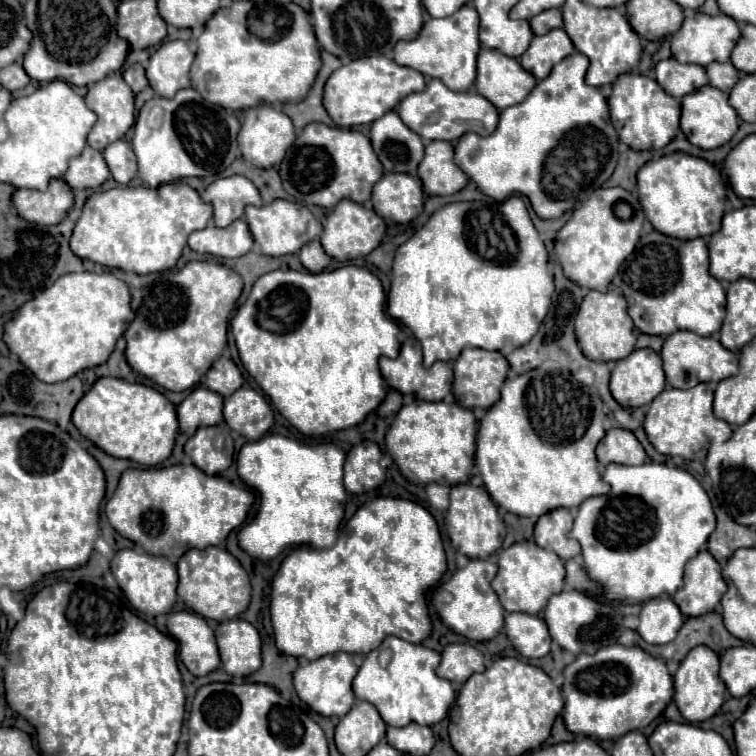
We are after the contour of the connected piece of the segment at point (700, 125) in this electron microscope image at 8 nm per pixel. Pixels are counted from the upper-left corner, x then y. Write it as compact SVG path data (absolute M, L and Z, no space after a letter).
M704 85L702 89L686 95L682 99L682 121L680 127L688 141L700 149L716 149L728 143L734 133L738 131L738 115L728 105L728 95L720 89L714 89L710 85Z

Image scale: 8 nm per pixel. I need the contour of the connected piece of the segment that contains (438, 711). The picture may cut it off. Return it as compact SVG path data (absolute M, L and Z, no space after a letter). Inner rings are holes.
M390 635L382 641L378 649L366 655L362 667L358 669L358 675L354 677L352 691L356 699L370 701L378 709L378 713L382 713L382 719L388 725L402 727L414 721L418 725L430 727L440 723L448 715L448 709L456 697L452 683L446 679L440 679L434 673L438 665L440 665L440 655L436 651ZM384 649L392 651L392 657L388 663L380 661L380 653Z

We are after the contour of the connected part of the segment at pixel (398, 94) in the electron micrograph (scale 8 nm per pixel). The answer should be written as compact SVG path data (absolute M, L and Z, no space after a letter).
M384 55L360 57L342 65L328 77L324 85L324 107L338 127L354 127L376 121L392 111L406 95L422 89L426 89L426 79L416 69L402 67Z

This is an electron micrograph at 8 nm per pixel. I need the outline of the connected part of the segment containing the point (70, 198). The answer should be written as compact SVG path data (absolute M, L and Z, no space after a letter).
M54 179L44 193L32 189L16 189L12 203L18 215L30 223L58 225L74 205L74 191L70 185L66 185L64 179Z

